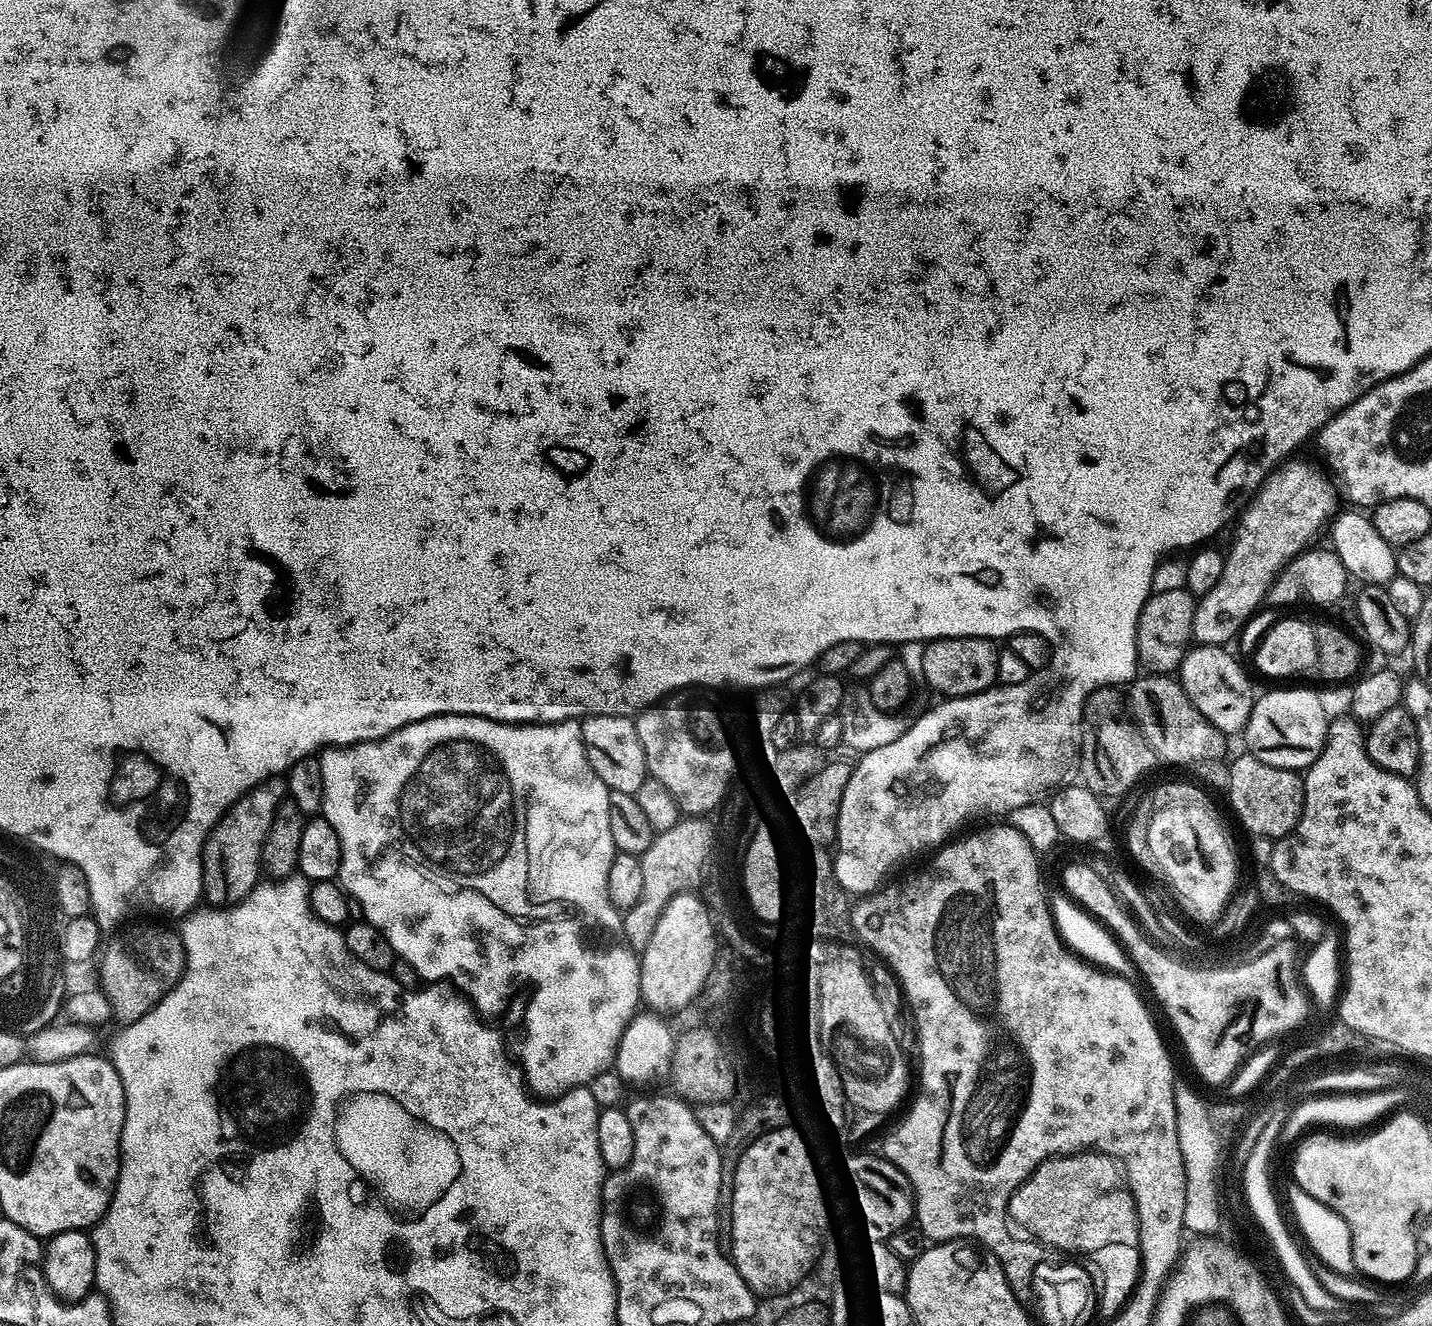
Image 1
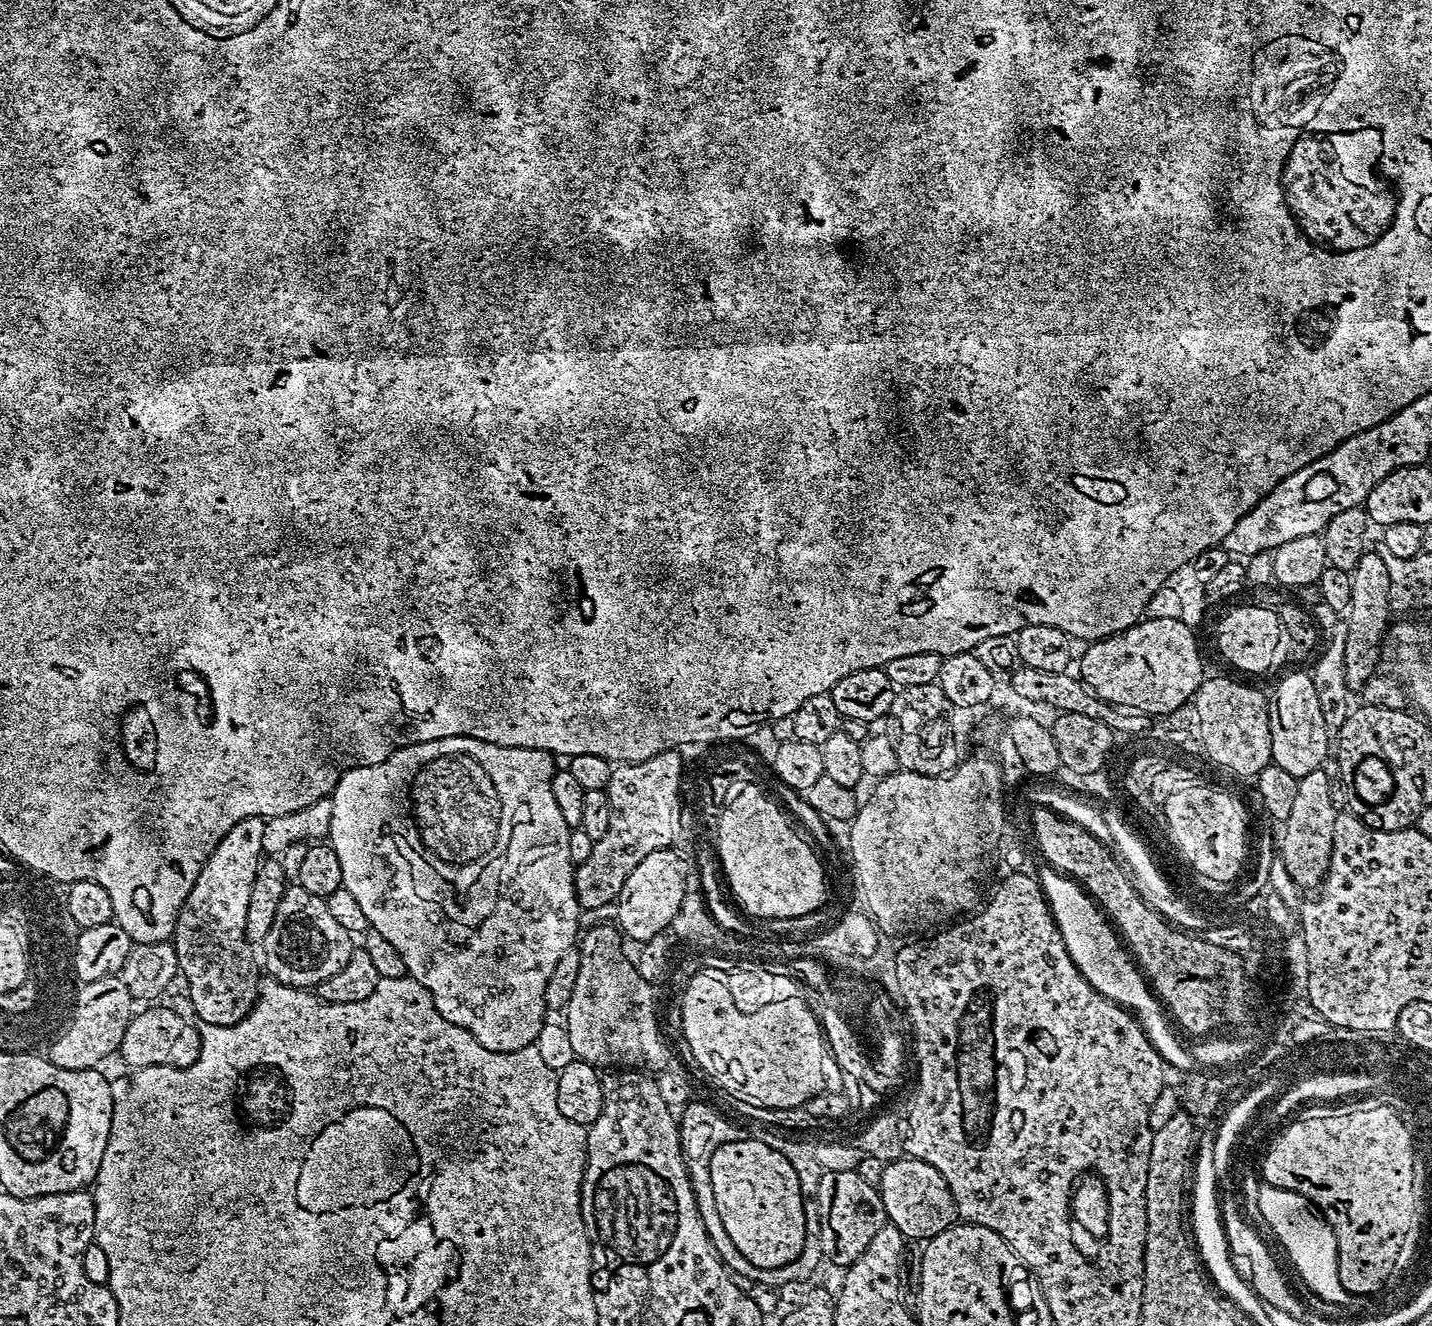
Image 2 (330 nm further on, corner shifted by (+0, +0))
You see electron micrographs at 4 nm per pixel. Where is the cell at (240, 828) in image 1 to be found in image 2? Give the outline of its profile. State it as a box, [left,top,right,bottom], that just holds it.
[170,816,265,1026]

